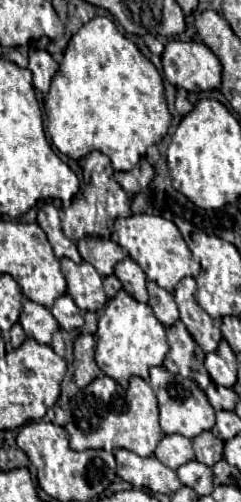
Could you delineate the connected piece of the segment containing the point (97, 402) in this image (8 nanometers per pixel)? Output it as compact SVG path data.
M99 375L89 387L83 387L71 407L71 423L65 425L71 437L73 451L85 449L129 449L141 457L153 455L159 439L163 439L163 431L159 427L159 411L157 399L149 383L141 377L133 377L127 389L121 389L111 377Z

